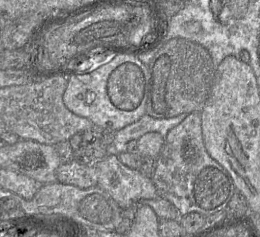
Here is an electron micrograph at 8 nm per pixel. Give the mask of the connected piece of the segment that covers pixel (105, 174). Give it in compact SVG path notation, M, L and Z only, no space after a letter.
M106 155L96 161L94 167L97 173L97 186L108 192L122 208L132 205L144 205L141 201L158 196L158 191L151 178L144 176L140 170L125 166L116 155Z

